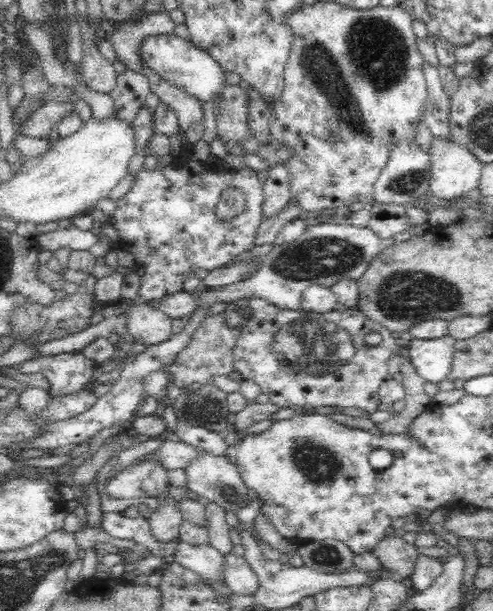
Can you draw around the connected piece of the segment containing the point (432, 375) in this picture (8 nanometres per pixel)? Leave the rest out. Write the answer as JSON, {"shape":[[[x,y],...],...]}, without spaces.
{"shape":[[[447,334],[443,338],[421,340],[413,338],[407,344],[407,359],[417,375],[427,382],[439,383],[447,378],[453,362],[455,338]]]}

